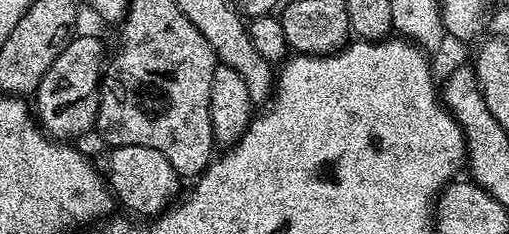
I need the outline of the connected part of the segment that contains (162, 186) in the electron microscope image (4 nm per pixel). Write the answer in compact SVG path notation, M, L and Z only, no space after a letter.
M115 146L109 153L106 170L104 166L106 184L115 199L121 205L123 202L132 213L157 216L179 197L180 175L174 171L172 164L168 164L168 160L164 160L164 156L160 156L160 152L156 152L156 148Z

